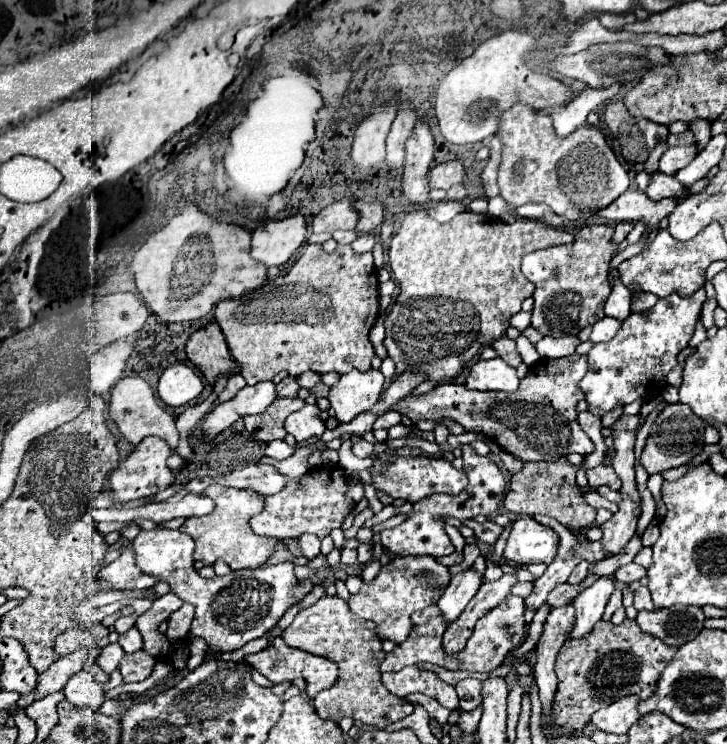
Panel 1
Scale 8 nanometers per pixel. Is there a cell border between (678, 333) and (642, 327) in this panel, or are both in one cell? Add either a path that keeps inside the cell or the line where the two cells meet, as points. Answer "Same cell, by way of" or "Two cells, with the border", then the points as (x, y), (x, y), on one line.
Same cell, by way of (660, 330)

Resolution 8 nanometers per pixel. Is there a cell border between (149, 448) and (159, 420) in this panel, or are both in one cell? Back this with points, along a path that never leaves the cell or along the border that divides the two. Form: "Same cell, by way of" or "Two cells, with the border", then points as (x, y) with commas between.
Two cells, with the border (131, 448), (137, 447), (141, 440), (147, 436), (153, 435), (164, 438), (173, 451), (167, 464), (170, 470), (176, 473)

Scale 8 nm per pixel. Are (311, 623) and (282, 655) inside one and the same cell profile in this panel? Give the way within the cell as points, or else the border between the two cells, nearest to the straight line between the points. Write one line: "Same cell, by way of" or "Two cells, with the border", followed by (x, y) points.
Two cells, with the border (280, 636), (287, 646), (298, 648), (318, 657), (328, 658), (338, 666), (336, 685), (328, 690), (319, 692), (317, 697), (311, 700)

